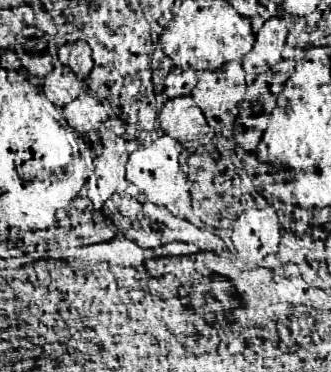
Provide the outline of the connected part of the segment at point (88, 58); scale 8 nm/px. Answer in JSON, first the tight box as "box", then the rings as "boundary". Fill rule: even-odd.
{"box":[59,42,95,82],"boundary":[[[75,42],[75,44],[65,44],[59,50],[59,60],[63,66],[67,66],[69,70],[75,72],[75,76],[81,82],[89,80],[89,74],[95,66],[93,56],[91,56],[91,48],[87,46],[87,42]]]}

